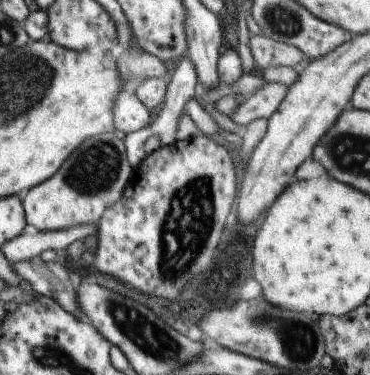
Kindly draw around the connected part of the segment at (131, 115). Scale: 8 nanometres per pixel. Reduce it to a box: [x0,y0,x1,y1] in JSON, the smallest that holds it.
[112,91,150,134]

